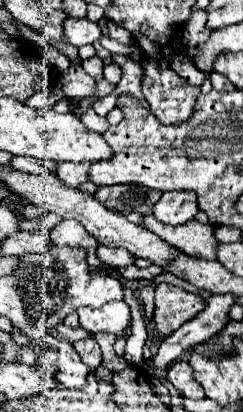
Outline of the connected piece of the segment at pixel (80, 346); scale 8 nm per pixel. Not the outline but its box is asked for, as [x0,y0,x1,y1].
[74,338,102,370]

